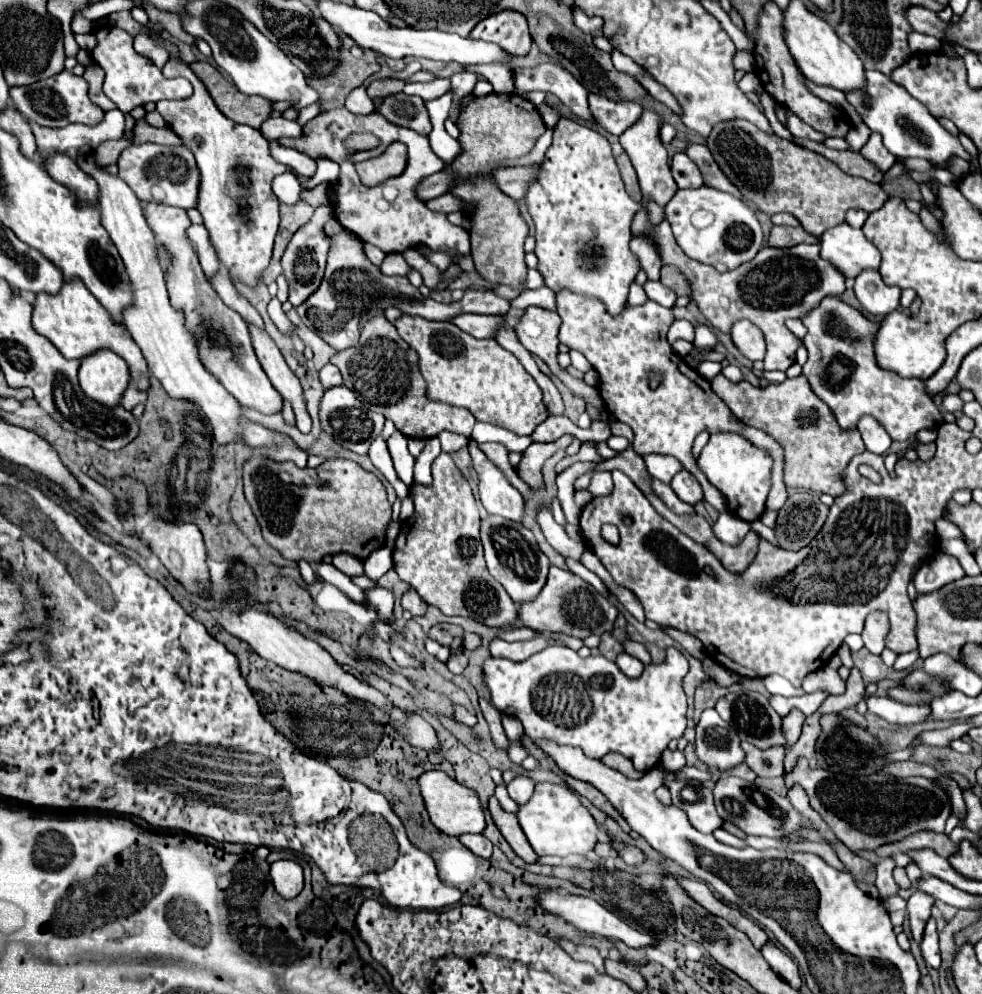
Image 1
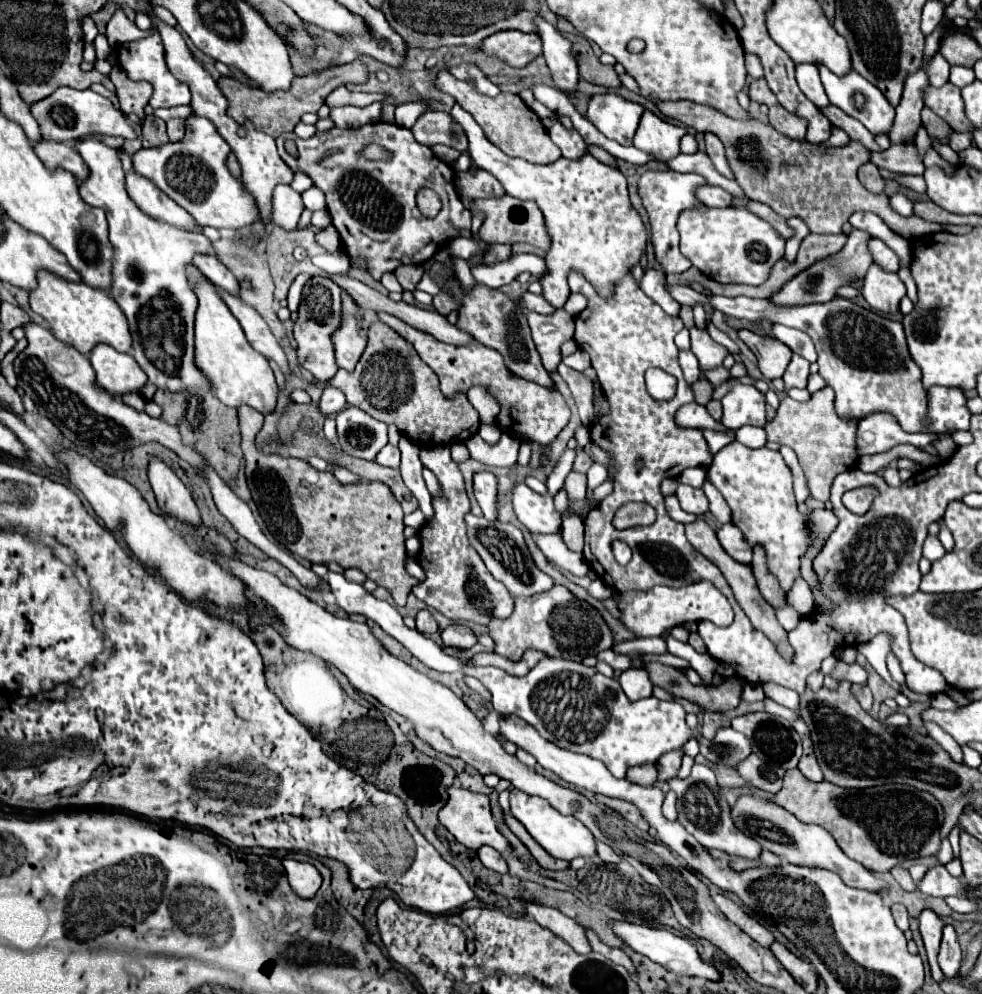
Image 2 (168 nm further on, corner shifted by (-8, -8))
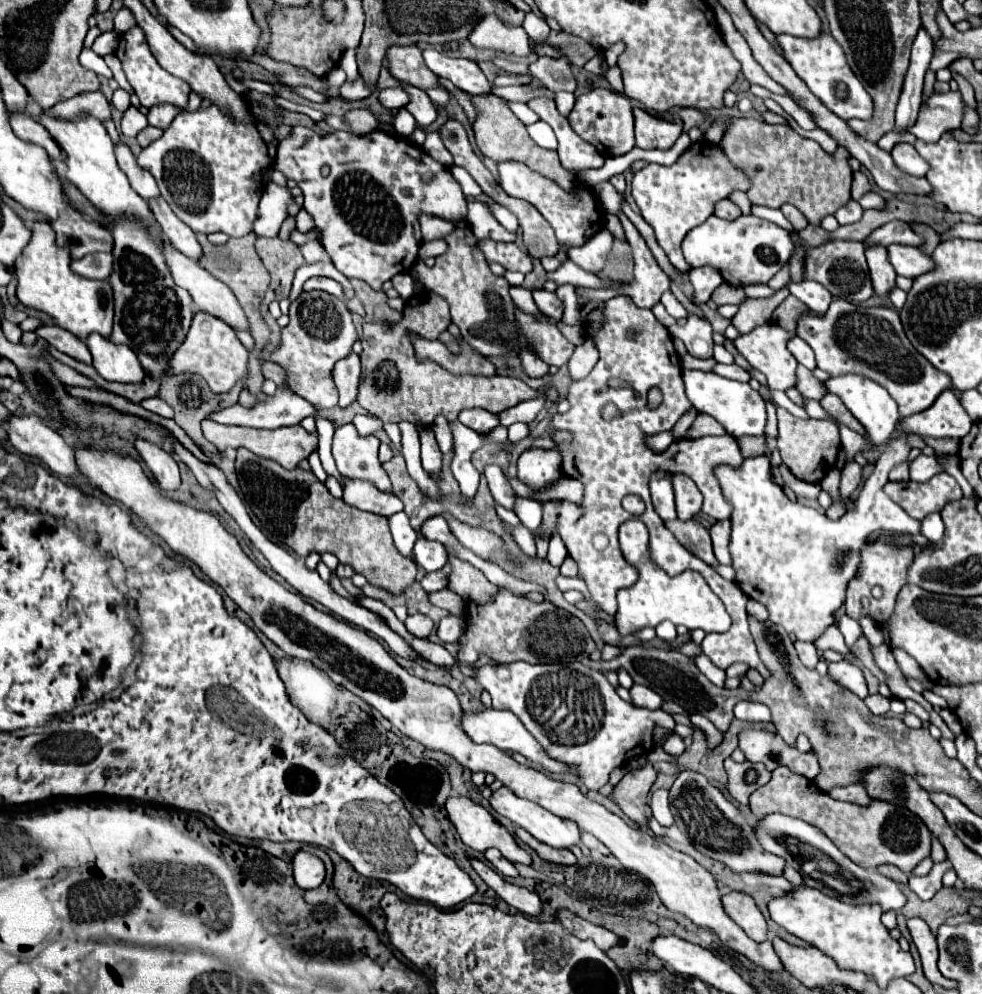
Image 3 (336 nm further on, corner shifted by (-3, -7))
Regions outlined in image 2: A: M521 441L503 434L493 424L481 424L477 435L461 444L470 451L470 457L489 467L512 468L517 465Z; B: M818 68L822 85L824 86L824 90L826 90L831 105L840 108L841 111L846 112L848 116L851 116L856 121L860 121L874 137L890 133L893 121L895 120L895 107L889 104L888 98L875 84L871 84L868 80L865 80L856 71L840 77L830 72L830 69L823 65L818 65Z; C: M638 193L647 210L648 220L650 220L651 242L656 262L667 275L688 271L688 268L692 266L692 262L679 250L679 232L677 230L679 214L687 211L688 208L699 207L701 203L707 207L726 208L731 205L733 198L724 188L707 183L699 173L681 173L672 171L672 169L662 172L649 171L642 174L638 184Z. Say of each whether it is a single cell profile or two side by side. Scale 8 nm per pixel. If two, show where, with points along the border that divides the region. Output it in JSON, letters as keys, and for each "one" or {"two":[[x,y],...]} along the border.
{"A":{"two":[[503,434],[498,441],[492,444],[477,435]]},"B":"one","C":{"two":[[707,183],[698,186],[694,191],[694,195],[701,202]]}}

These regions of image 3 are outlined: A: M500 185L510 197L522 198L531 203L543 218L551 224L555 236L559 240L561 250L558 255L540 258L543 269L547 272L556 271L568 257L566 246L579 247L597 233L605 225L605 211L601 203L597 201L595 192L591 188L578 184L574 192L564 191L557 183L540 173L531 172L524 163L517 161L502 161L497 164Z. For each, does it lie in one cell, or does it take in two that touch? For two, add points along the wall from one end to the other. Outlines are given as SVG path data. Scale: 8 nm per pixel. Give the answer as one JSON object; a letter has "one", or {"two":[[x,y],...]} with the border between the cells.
{"A":"one"}

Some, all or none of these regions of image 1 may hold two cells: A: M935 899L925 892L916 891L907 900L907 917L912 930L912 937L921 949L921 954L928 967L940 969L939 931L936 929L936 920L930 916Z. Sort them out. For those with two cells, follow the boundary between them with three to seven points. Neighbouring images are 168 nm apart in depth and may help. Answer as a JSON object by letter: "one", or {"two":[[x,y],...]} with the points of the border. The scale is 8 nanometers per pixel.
{"A":{"two":[[930,916],[927,919],[920,944]]}}

